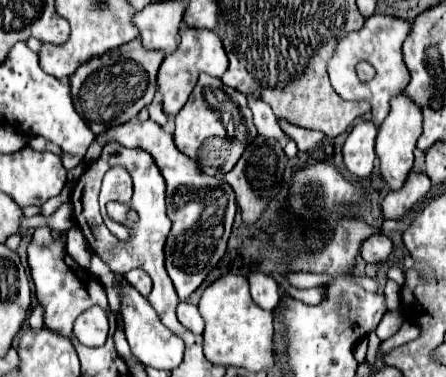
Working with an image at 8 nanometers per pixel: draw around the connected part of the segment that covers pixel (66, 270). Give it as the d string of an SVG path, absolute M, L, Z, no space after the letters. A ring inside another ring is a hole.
M55 237L47 247L37 247L31 241L27 247L27 255L29 255L31 277L35 283L35 295L37 295L39 303L43 303L43 309L45 309L45 327L49 327L65 337L71 337L73 323L79 313L83 313L91 305L101 305L103 309L109 309L103 283L97 281L89 271L81 269L71 259L61 237Z

